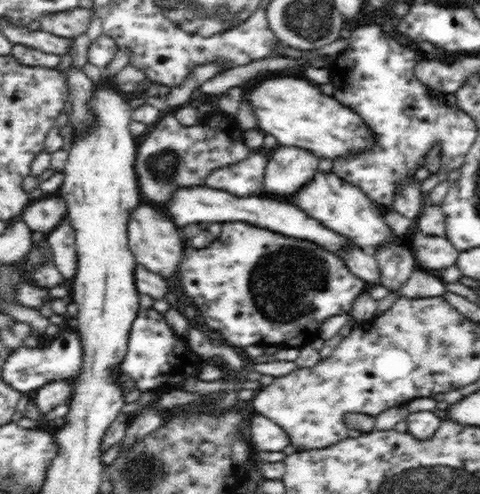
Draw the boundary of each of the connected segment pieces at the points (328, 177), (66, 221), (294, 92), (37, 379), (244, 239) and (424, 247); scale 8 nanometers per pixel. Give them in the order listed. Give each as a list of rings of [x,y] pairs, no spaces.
[[[316,171],[311,180],[293,194],[292,199],[308,216],[314,217],[332,231],[348,236],[348,239],[362,250],[373,253],[380,244],[396,239],[397,235],[386,224],[383,214],[373,200],[370,200],[360,187],[341,179],[333,171]]]
[[[64,217],[59,225],[56,225],[48,234],[45,240],[51,248],[52,261],[62,273],[67,282],[71,282],[77,269],[77,254],[75,249],[75,230],[71,225],[69,217]]]
[[[266,78],[246,88],[244,102],[252,106],[259,130],[275,136],[279,145],[308,149],[317,158],[340,158],[336,157],[336,152],[344,152],[344,148],[352,148],[352,144],[360,144],[360,140],[364,140],[364,128],[360,128],[360,120],[348,112],[348,107],[340,104],[333,96],[322,94],[318,86],[304,78]]]
[[[62,330],[54,340],[36,348],[17,348],[4,362],[2,377],[4,383],[21,393],[28,393],[50,382],[64,380],[74,381],[80,374],[84,362],[84,349],[80,334],[76,330]]]
[[[244,221],[222,224],[222,234],[208,248],[185,247],[179,264],[180,282],[190,303],[197,306],[198,320],[207,330],[218,330],[224,340],[236,346],[286,344],[308,346],[320,334],[326,318],[349,313],[354,301],[370,286],[348,269],[344,259],[310,240],[298,240],[256,228]]]
[[[413,230],[407,242],[414,254],[416,262],[420,262],[419,267],[432,272],[448,268],[456,264],[460,252],[448,244],[447,238],[436,238],[436,236],[420,236],[418,230]]]

